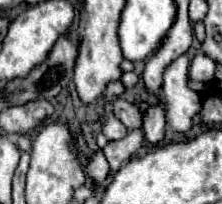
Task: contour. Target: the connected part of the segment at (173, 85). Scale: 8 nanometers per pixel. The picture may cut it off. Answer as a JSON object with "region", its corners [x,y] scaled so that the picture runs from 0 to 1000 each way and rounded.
{"region":[[[806,275],[743,343],[734,471],[752,500],[752,608],[797,647],[842,647],[869,608],[869,569],[905,539],[905,471],[842,422],[851,294]]]}

